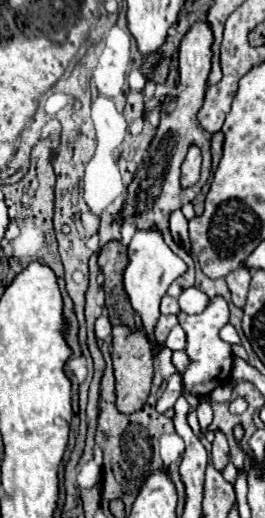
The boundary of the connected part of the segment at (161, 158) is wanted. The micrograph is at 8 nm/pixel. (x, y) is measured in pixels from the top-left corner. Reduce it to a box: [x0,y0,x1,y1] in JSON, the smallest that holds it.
[120,17,214,297]

